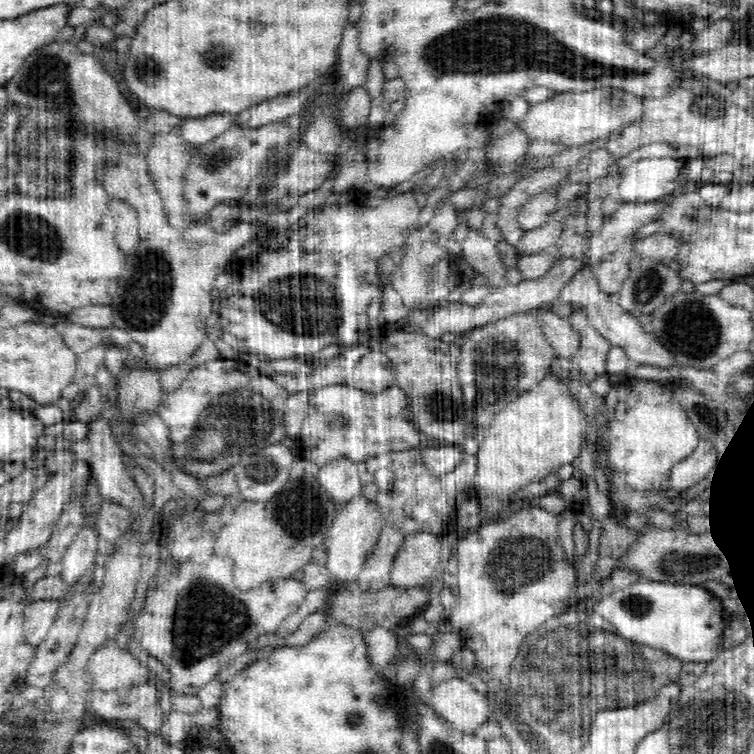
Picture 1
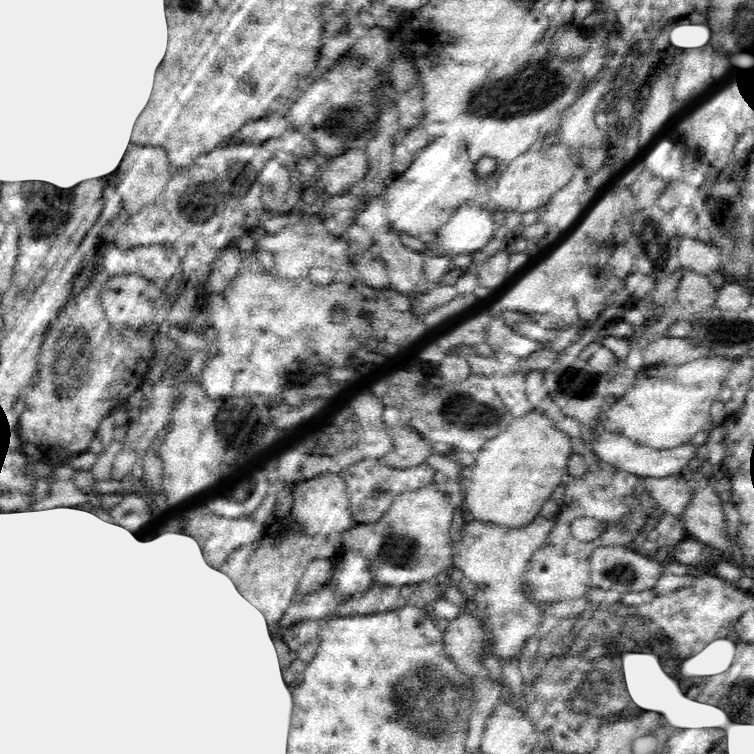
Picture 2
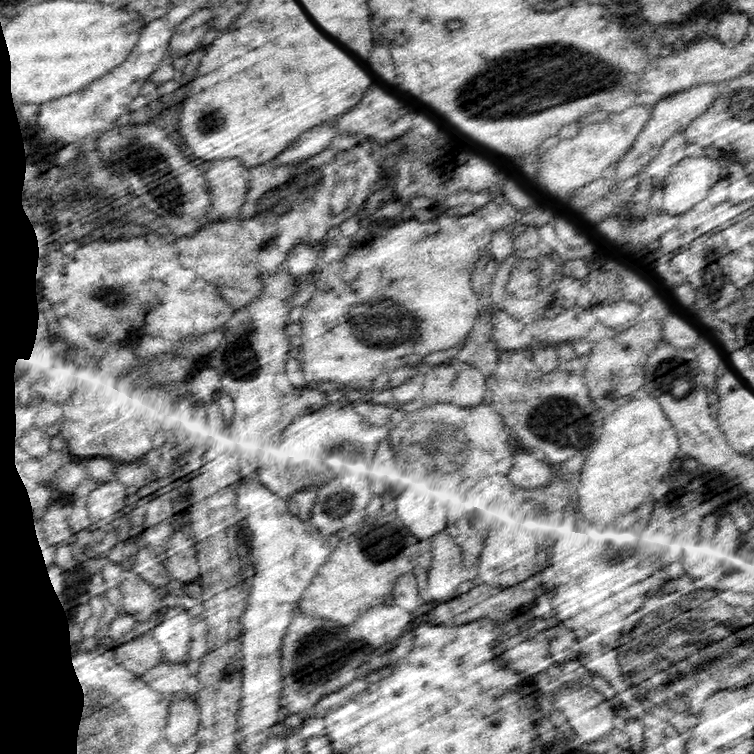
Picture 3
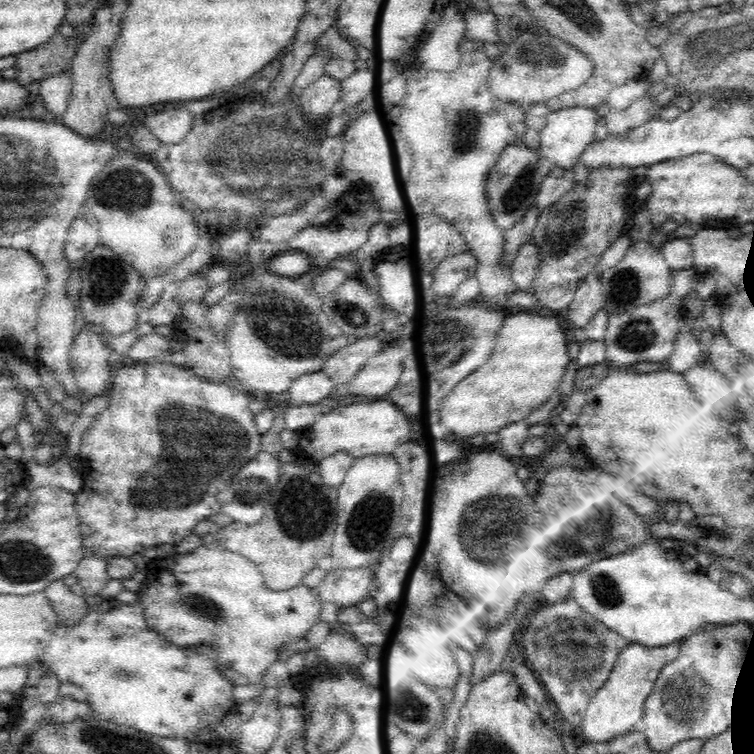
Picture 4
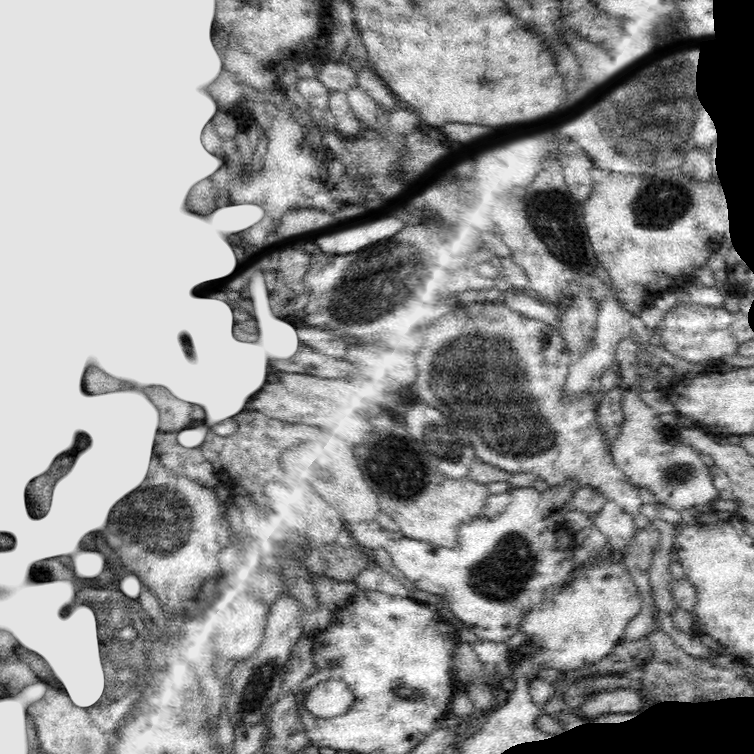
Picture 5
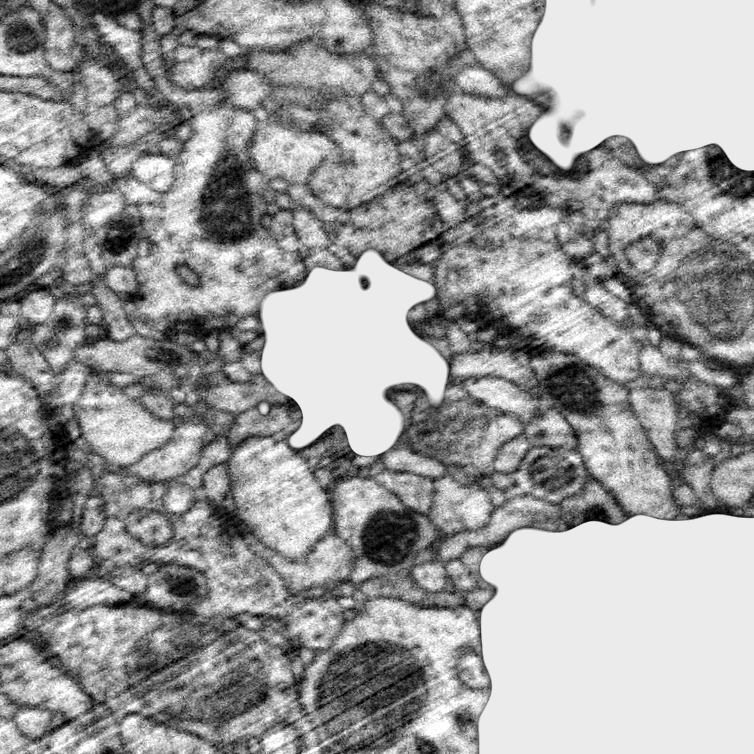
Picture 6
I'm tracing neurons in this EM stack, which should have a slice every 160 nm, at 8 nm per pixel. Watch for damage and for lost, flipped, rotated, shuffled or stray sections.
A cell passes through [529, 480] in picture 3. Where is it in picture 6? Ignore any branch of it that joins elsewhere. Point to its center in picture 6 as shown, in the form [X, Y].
[397, 454]

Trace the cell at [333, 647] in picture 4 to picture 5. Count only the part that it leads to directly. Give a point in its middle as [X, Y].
[377, 578]

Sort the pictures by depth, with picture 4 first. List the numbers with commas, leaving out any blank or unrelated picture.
4, 5, 1, 3, 2, 6

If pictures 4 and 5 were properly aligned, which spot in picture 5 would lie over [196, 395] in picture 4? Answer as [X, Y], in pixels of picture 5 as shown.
[486, 320]

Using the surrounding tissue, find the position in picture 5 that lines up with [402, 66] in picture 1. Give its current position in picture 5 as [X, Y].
[305, 64]

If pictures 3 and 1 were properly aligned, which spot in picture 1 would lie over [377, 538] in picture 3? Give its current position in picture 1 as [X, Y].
[290, 510]

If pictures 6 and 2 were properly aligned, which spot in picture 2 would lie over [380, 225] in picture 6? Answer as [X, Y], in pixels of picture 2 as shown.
[413, 268]

